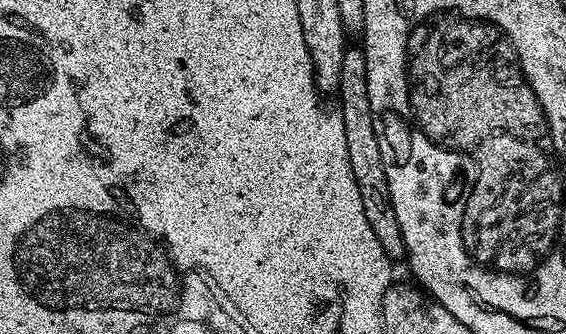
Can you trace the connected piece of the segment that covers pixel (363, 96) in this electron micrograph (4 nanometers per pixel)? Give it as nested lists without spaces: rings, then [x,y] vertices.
[[[348,46],[345,57],[341,61],[341,81],[337,92],[339,107],[337,114],[345,125],[345,145],[349,148],[349,165],[353,168],[353,181],[361,189],[361,205],[365,205],[365,217],[369,217],[369,225],[373,225],[373,233],[377,241],[381,241],[381,249],[393,261],[404,258],[403,234],[401,225],[397,225],[397,215],[393,213],[393,201],[389,197],[389,181],[385,177],[385,165],[381,161],[381,145],[377,145],[377,129],[373,109],[369,105],[369,89],[367,88],[367,58],[362,46]]]

